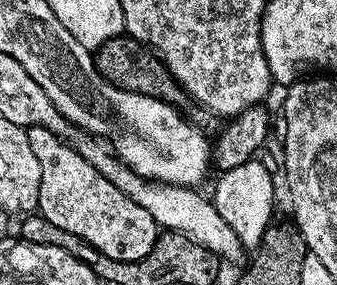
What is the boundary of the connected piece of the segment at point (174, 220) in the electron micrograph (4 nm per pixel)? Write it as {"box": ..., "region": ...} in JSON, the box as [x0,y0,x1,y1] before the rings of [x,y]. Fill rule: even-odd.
{"box":[77,137,244,263],"region":[[[86,137],[83,140],[83,143],[77,144],[78,152],[100,174],[112,180],[132,201],[136,201],[141,207],[148,209],[148,213],[152,213],[152,217],[158,222],[159,228],[175,231],[188,237],[188,241],[208,249],[210,254],[219,260],[227,259],[228,262],[234,263],[244,254],[240,237],[236,237],[236,233],[232,233],[228,221],[224,221],[224,217],[220,217],[220,213],[207,196],[205,199],[204,196],[197,195],[199,192],[193,187],[177,187],[171,183],[147,181],[142,176],[134,174],[129,167],[119,162],[105,146],[99,145],[93,138]]]}

